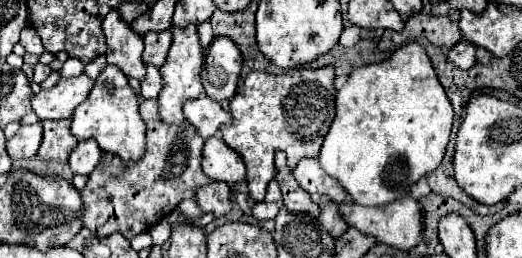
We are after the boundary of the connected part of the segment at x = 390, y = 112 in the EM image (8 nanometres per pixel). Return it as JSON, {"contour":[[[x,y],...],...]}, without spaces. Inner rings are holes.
{"contour":[[[410,42],[400,46],[390,58],[374,64],[354,68],[348,82],[336,94],[336,118],[324,138],[320,150],[320,166],[336,178],[362,206],[382,206],[402,198],[406,186],[436,170],[444,158],[454,112],[450,100],[434,74],[432,62],[422,44]]]}

